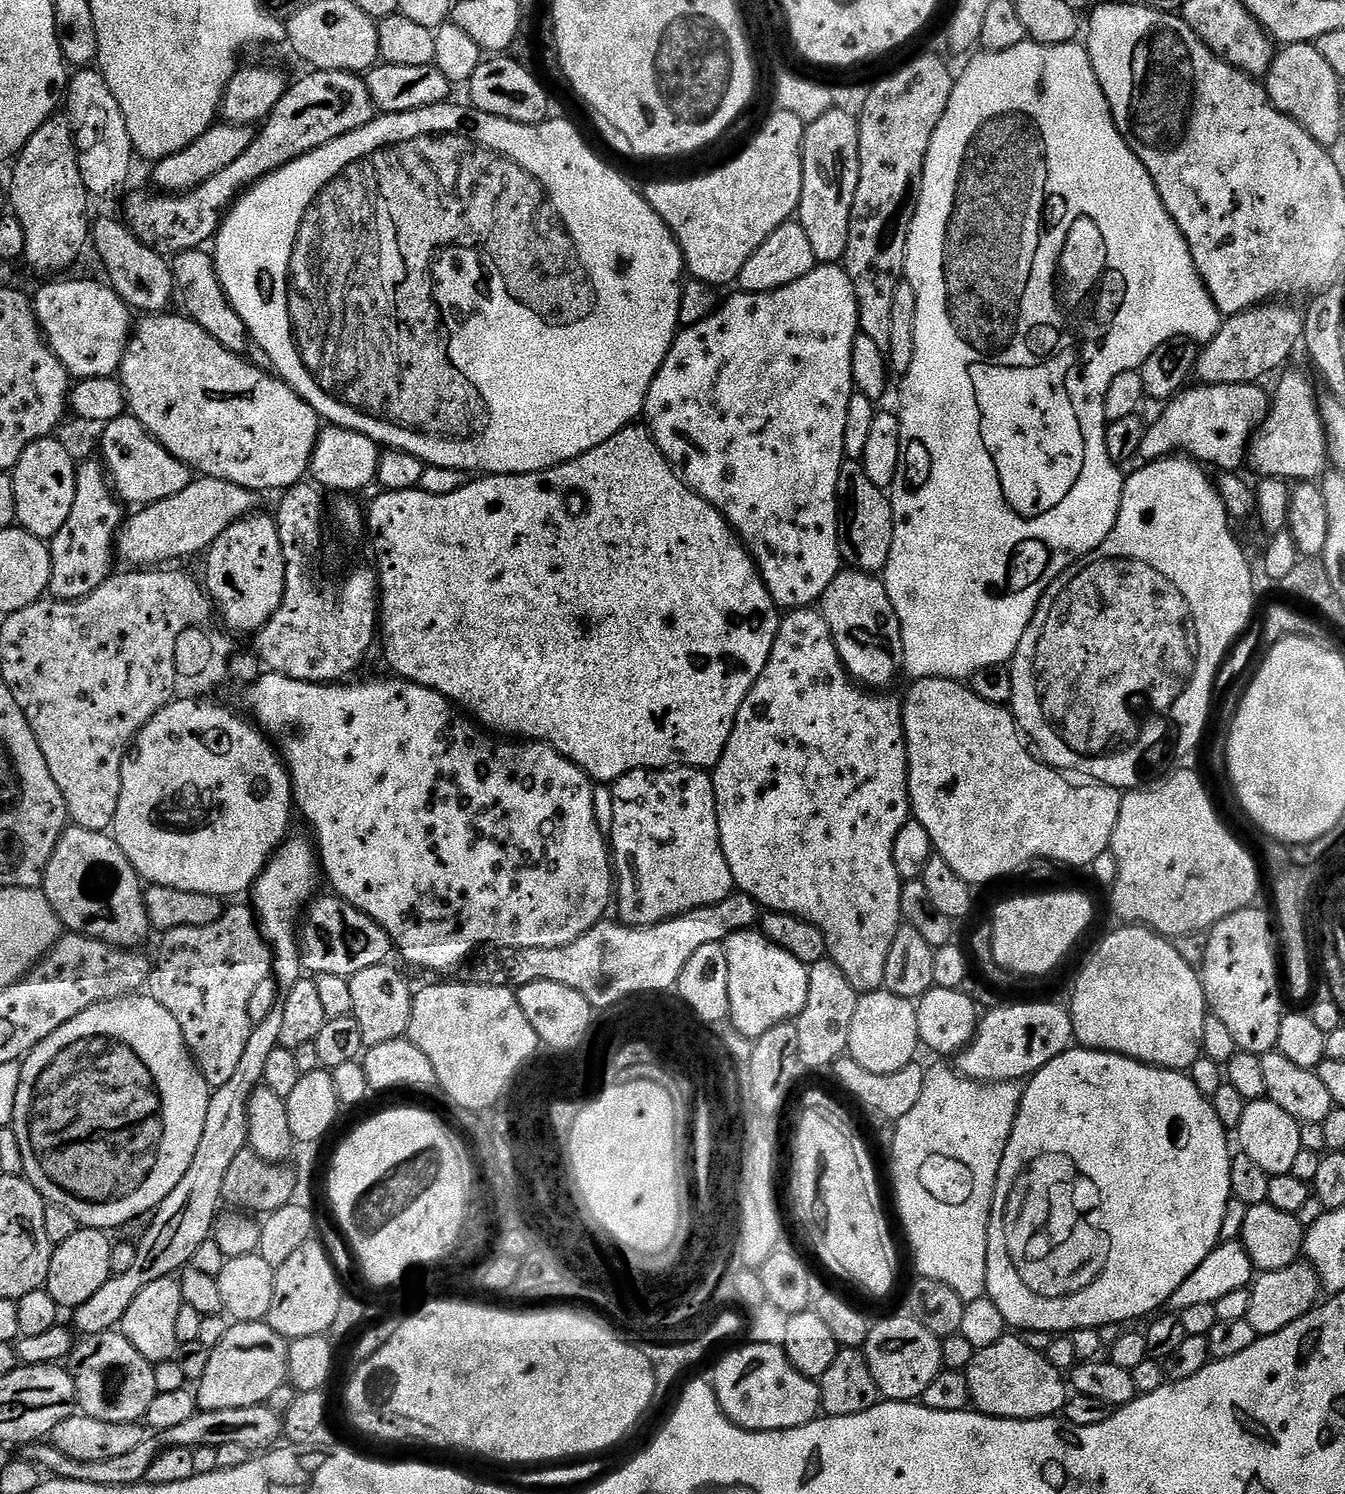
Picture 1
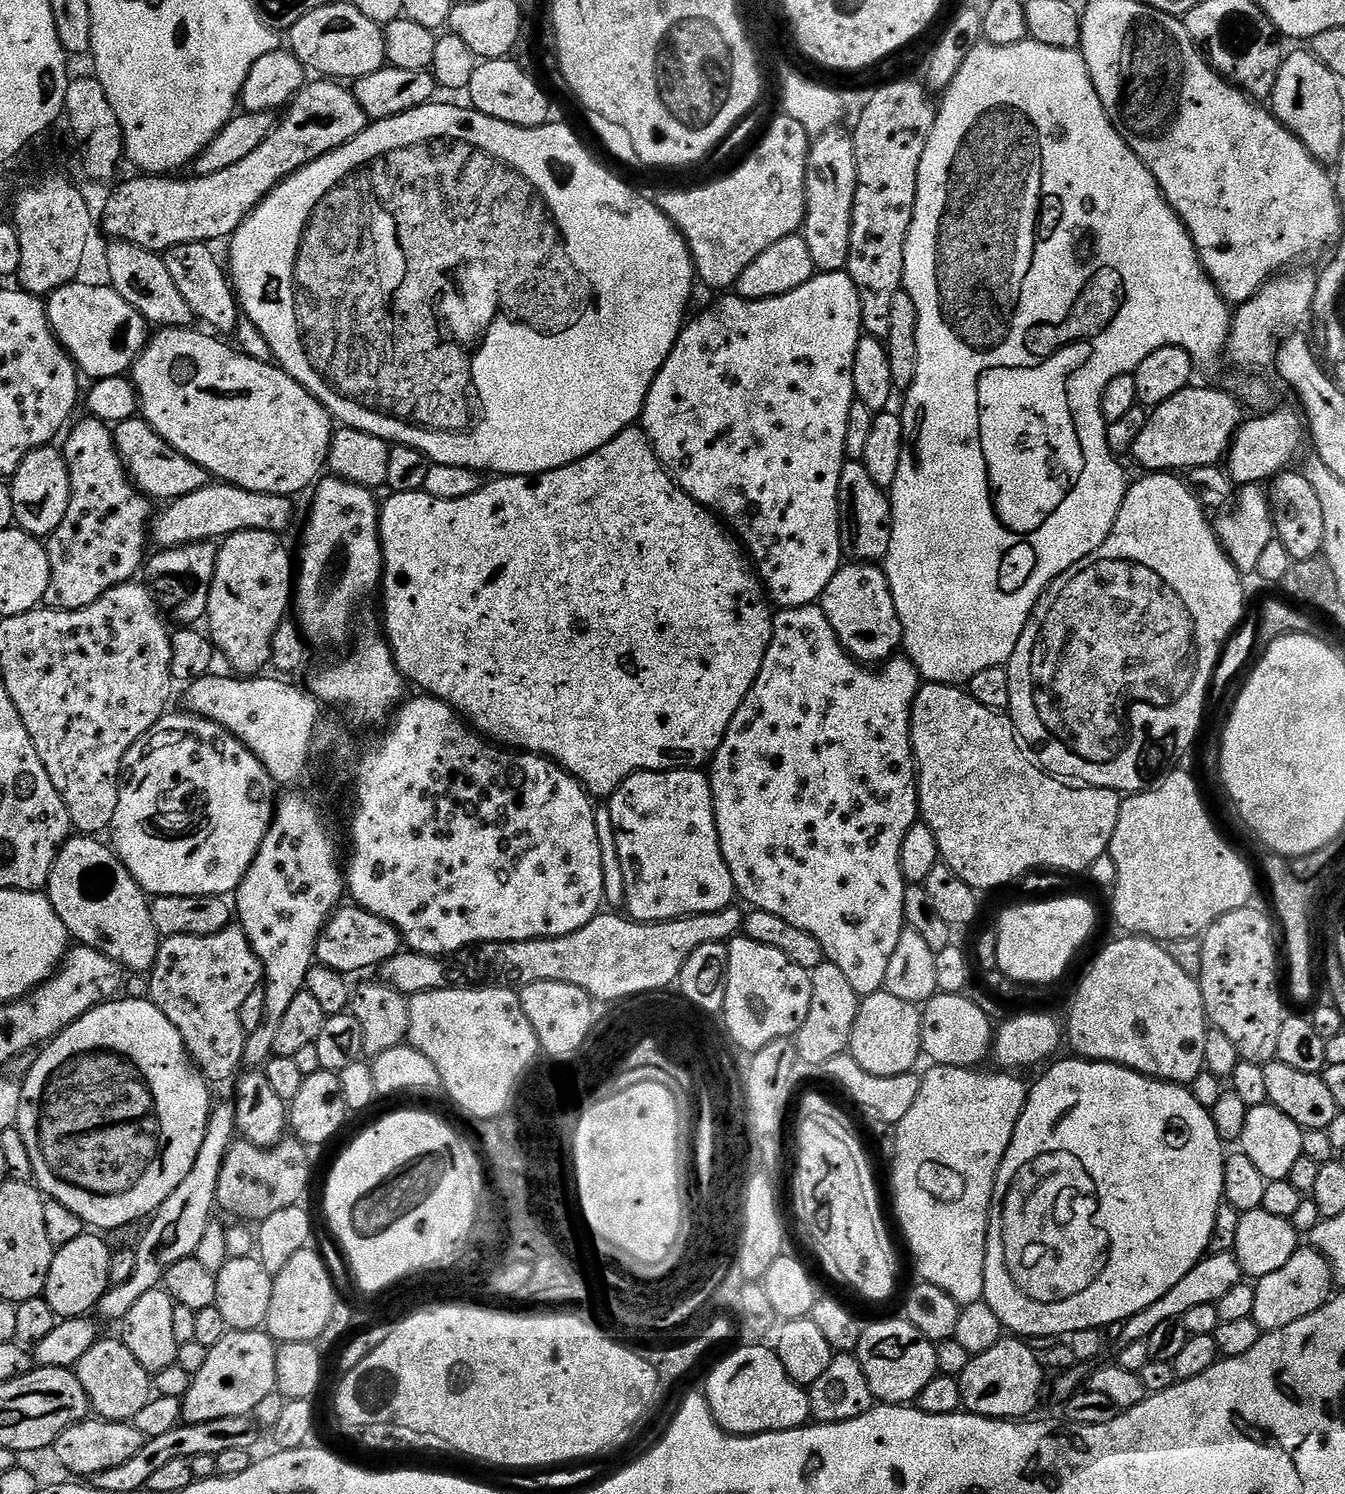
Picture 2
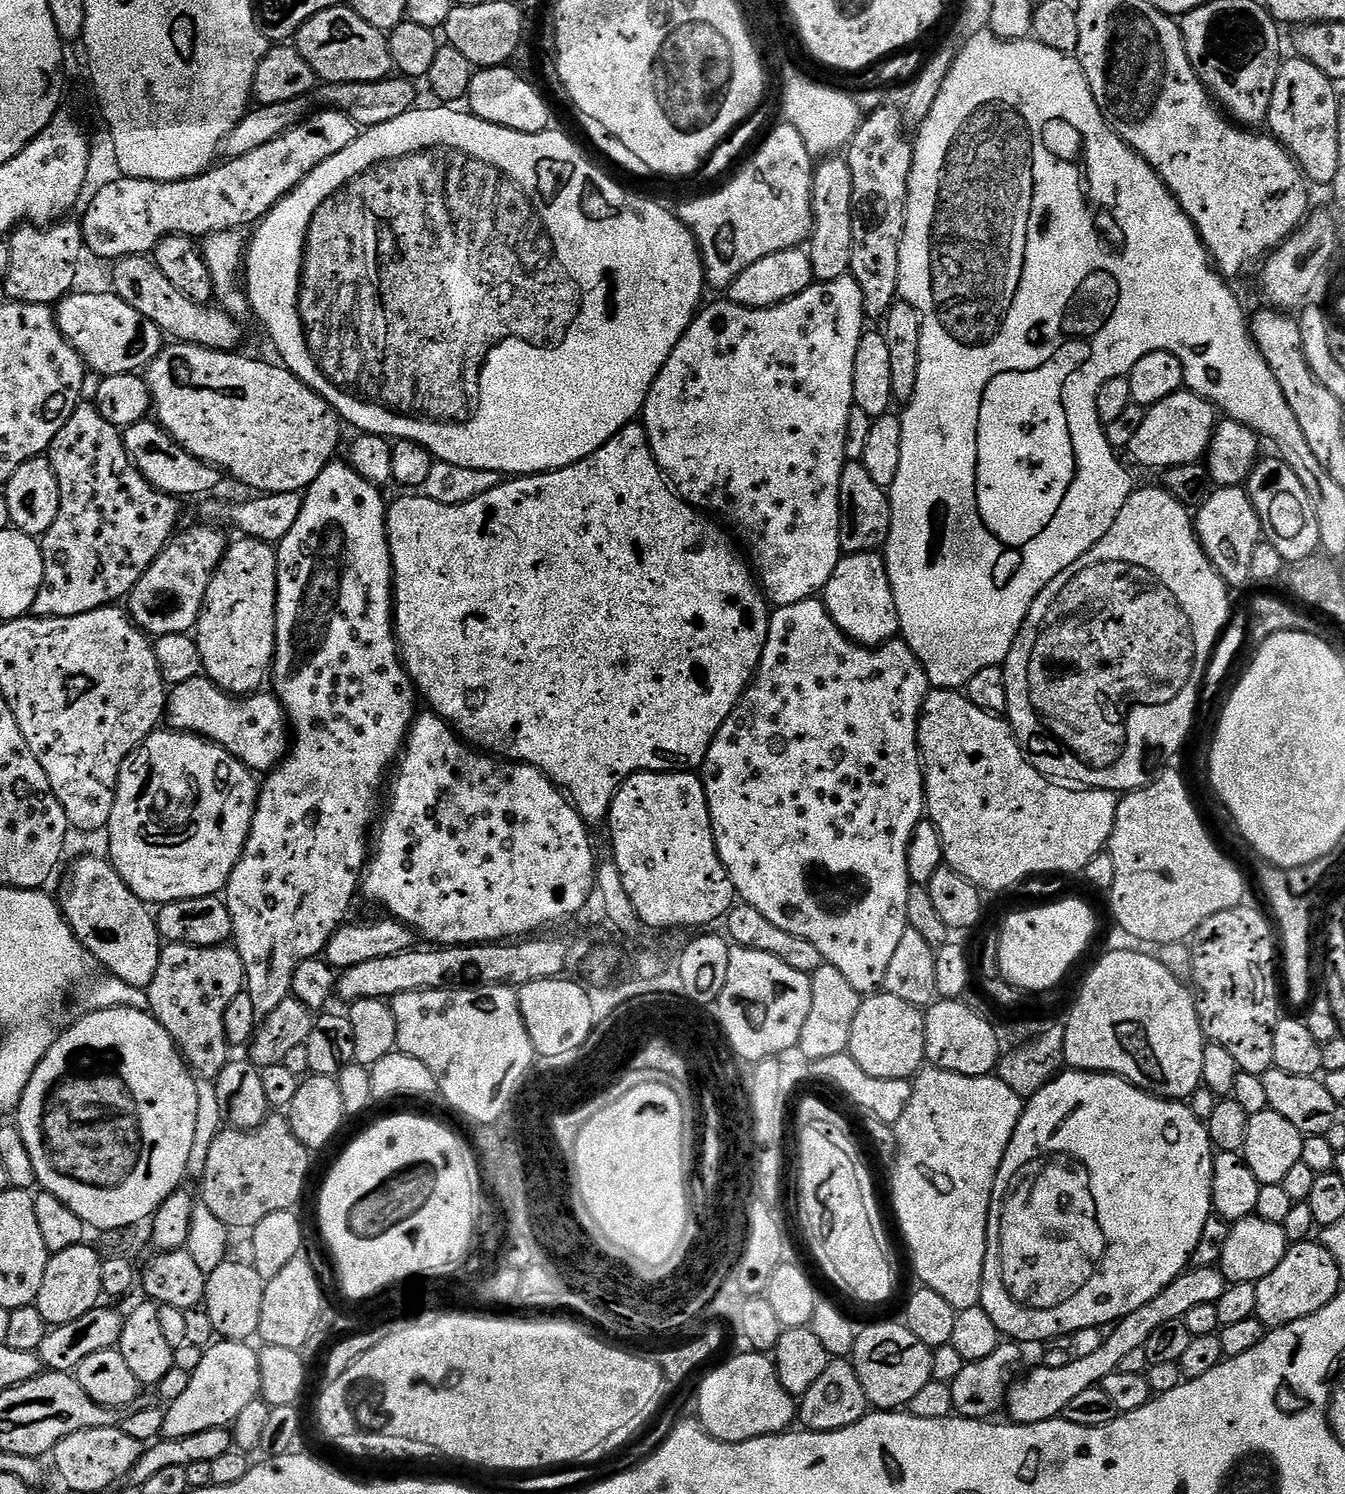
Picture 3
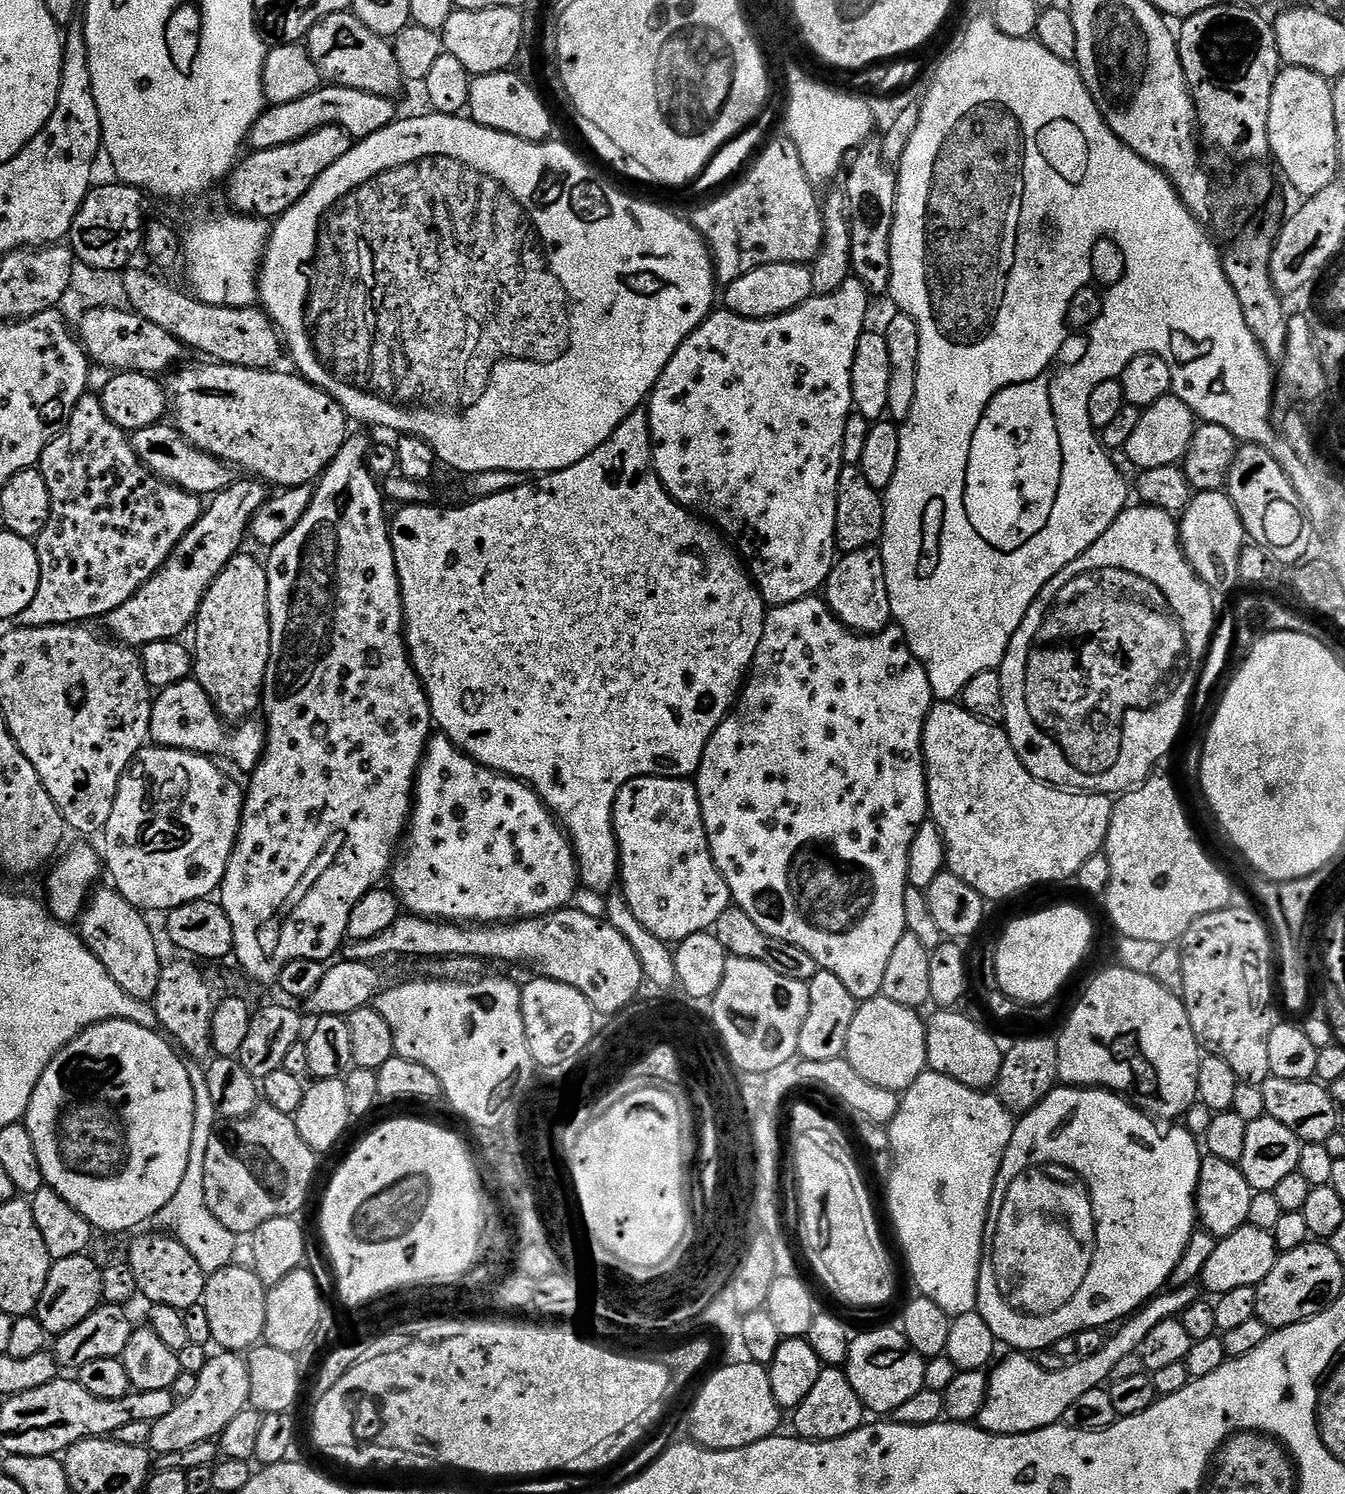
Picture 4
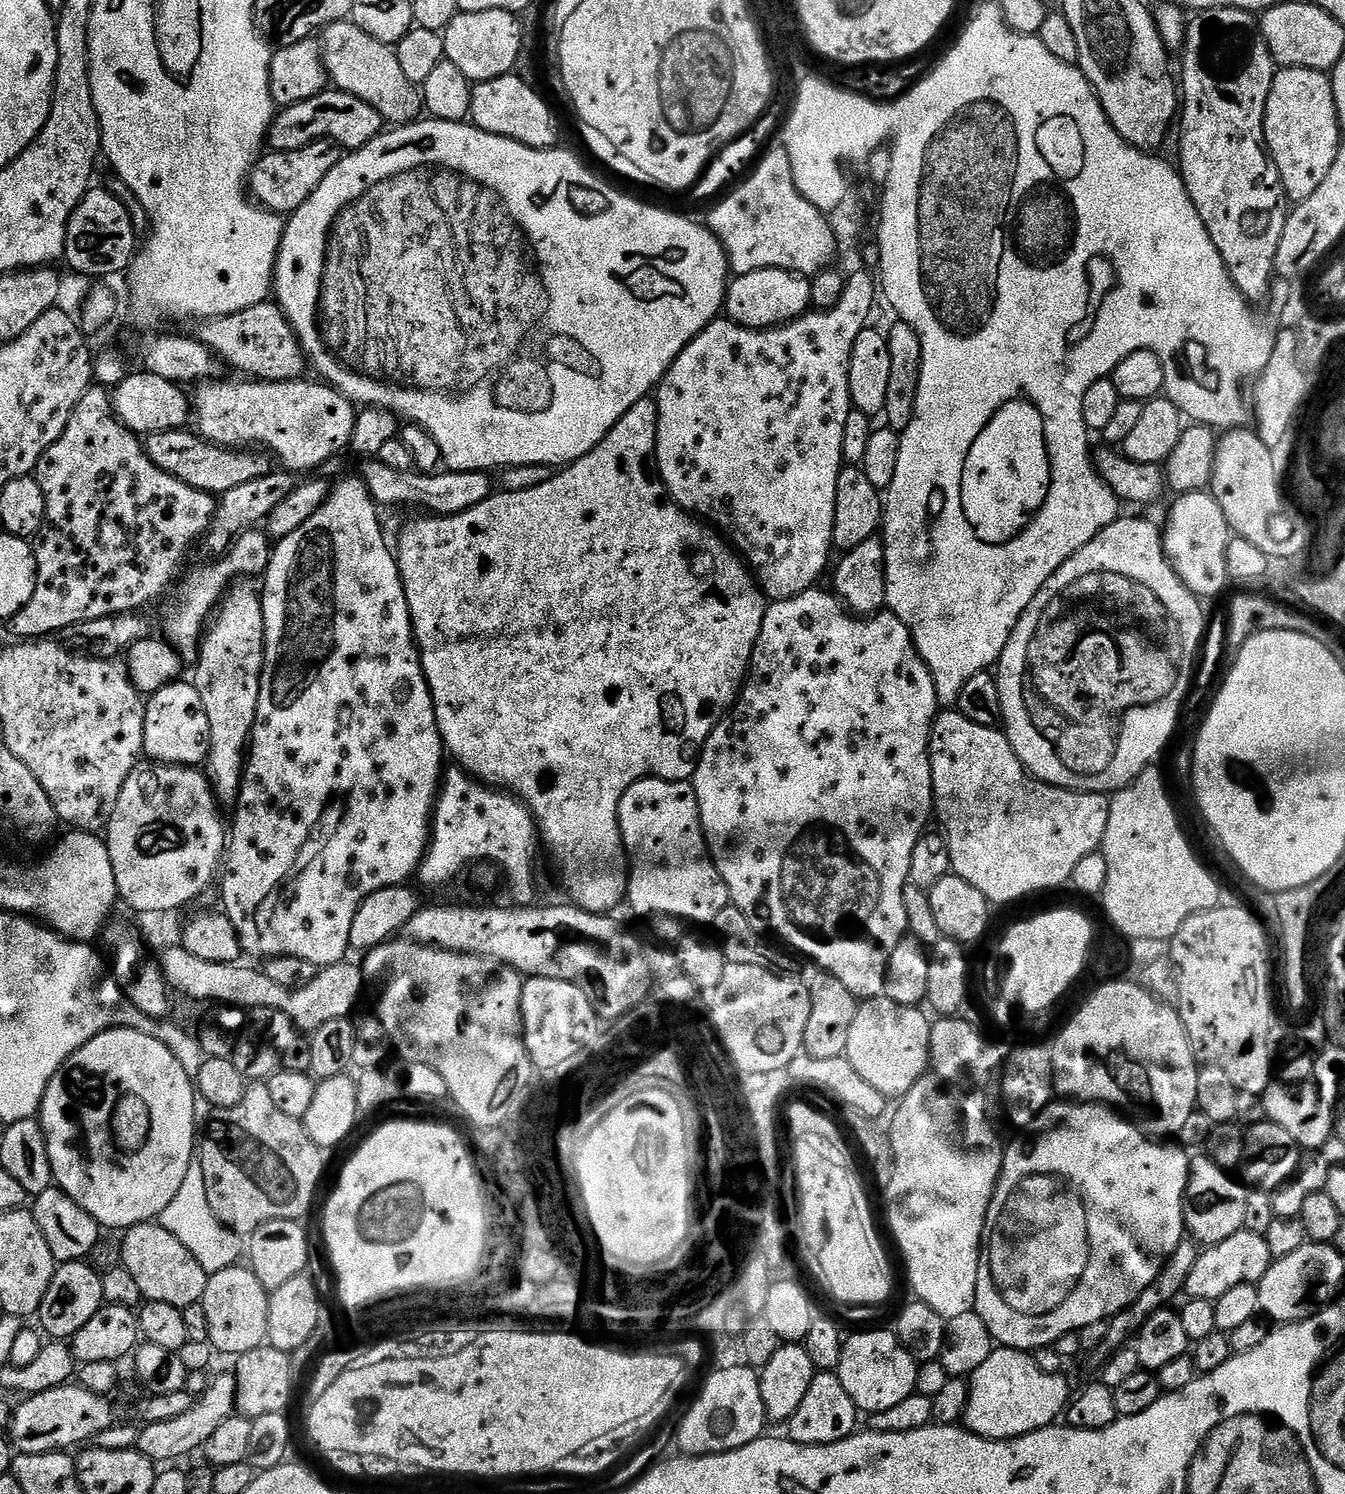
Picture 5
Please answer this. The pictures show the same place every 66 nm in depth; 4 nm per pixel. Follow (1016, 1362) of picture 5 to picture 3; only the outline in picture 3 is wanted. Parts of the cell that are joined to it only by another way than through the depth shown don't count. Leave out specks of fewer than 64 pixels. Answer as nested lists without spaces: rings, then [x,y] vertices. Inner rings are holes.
[[[1189,1267],[1178,1278],[1174,1278],[1174,1282],[1170,1282],[1170,1286],[1166,1286],[1166,1290],[1158,1294],[1158,1298],[1150,1298],[1146,1306],[1138,1306],[1134,1314],[1123,1316],[1105,1335],[1102,1346],[1098,1346],[1095,1354],[1090,1354],[1087,1358],[1072,1358],[1068,1366],[1059,1370],[1036,1366],[1030,1369],[1017,1384],[1015,1381],[1009,1387],[1006,1397],[1007,1419],[1013,1424],[1037,1424],[1063,1417],[1067,1404],[1073,1398],[1083,1394],[1085,1390],[1103,1385],[1107,1376],[1119,1372],[1124,1357],[1133,1350],[1143,1348],[1146,1338],[1150,1338],[1150,1334],[1154,1334],[1158,1326],[1166,1326],[1166,1322],[1183,1320],[1185,1314],[1194,1306],[1215,1304],[1218,1298],[1222,1298],[1225,1287],[1226,1281],[1219,1267]]]

